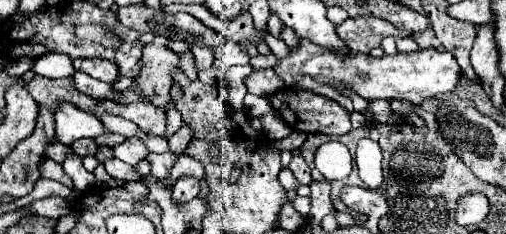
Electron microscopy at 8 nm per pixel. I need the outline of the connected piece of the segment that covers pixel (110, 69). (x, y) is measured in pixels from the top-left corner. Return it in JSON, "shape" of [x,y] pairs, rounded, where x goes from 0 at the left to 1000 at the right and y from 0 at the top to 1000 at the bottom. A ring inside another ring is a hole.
{"shape":[[[150,252],[146,295],[166,303],[178,329],[209,346],[209,355],[221,355],[233,329],[229,278],[217,269],[217,261],[206,261],[206,252]]]}

